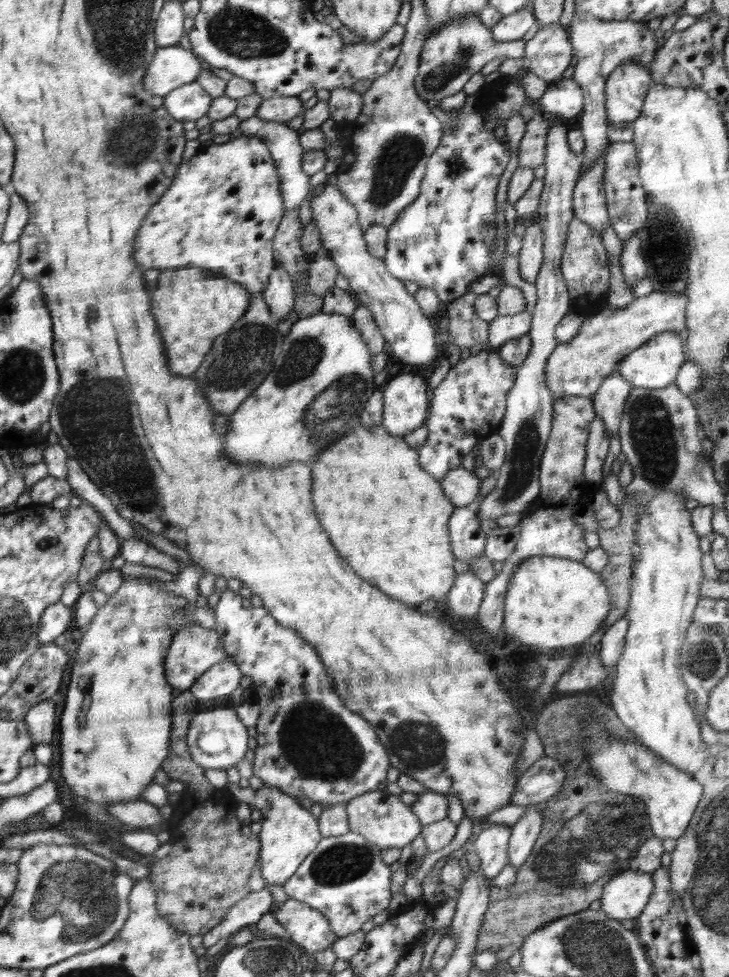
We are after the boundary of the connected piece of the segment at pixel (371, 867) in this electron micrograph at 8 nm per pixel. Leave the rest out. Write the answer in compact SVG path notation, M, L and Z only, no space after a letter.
M348 831L342 836L321 837L318 846L302 861L296 873L285 883L288 899L295 899L322 912L330 921L334 935L346 937L362 929L362 924L372 921L384 911L391 898L392 870L381 859L381 848L368 842L362 835Z

